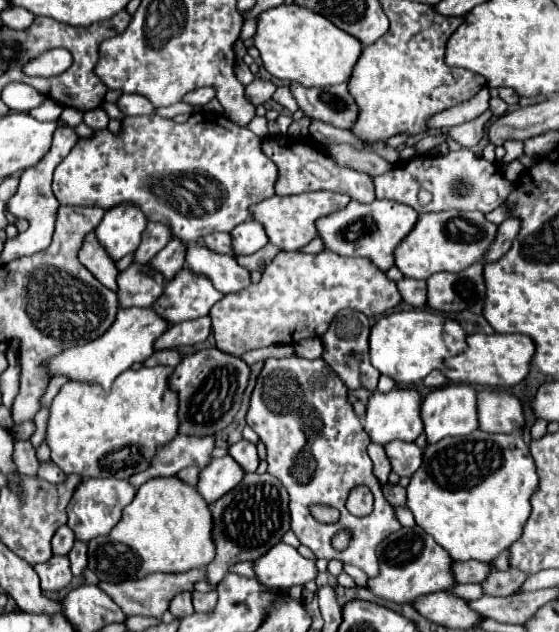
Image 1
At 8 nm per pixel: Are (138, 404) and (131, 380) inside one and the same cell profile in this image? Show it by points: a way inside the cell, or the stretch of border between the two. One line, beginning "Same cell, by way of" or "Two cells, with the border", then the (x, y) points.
Same cell, by way of (134, 393)

